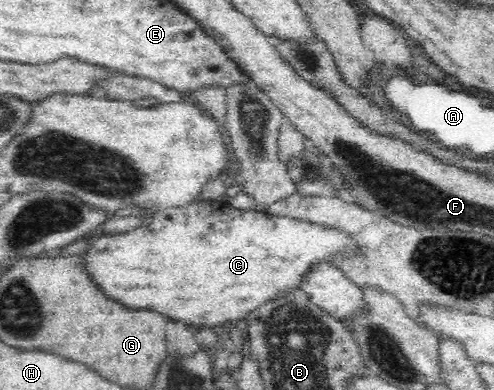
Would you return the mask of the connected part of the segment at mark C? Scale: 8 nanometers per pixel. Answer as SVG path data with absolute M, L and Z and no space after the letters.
M195 200L189 202L189 204L171 206L161 211L155 210L152 214L151 222L148 225L139 224L136 228L121 233L92 235L89 246L84 251L85 254L79 254L79 256L83 258L83 270L81 271L89 274L89 279L95 282L95 286L109 300L115 300L119 304L125 304L131 310L153 310L153 312L159 312L159 314L167 316L173 322L197 324L197 327L215 327L219 326L219 324L229 325L231 322L247 316L247 312L251 312L251 308L257 308L259 304L263 304L263 300L267 300L267 296L275 296L277 292L285 292L287 288L297 288L299 276L303 276L303 272L307 272L307 266L309 264L313 264L315 260L326 260L329 253L336 252L337 249L344 248L347 244L347 235L343 235L341 231L329 229L318 224L291 217L275 216L267 212L255 211L254 209L237 210L237 208L223 201Z

